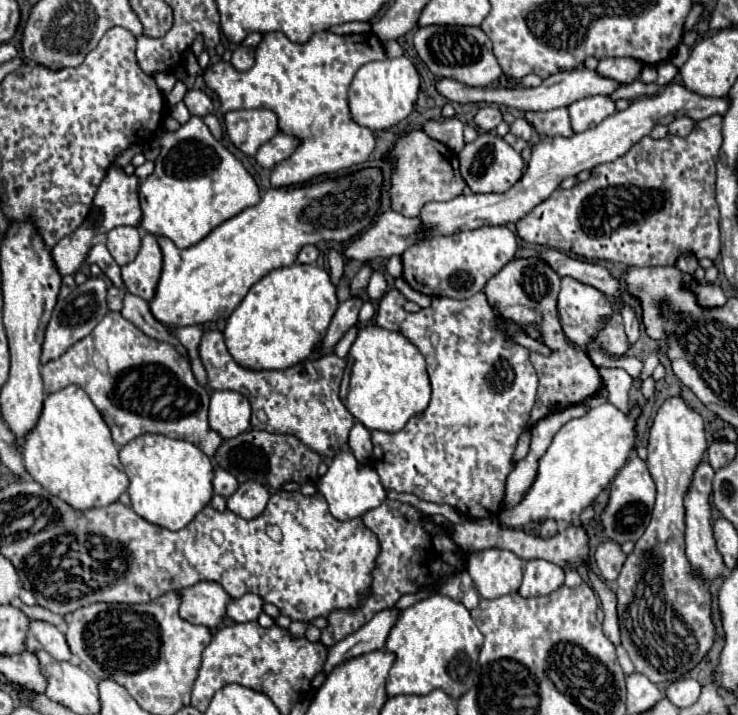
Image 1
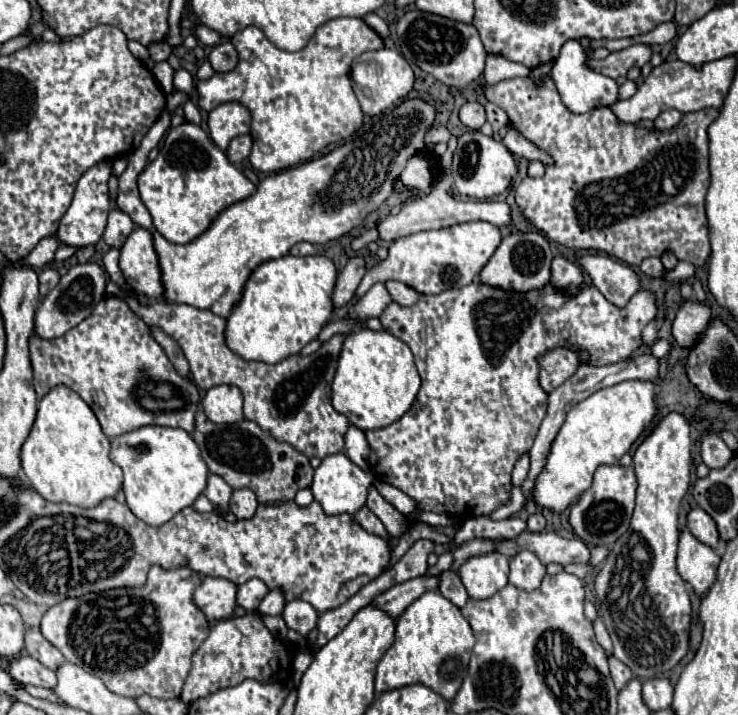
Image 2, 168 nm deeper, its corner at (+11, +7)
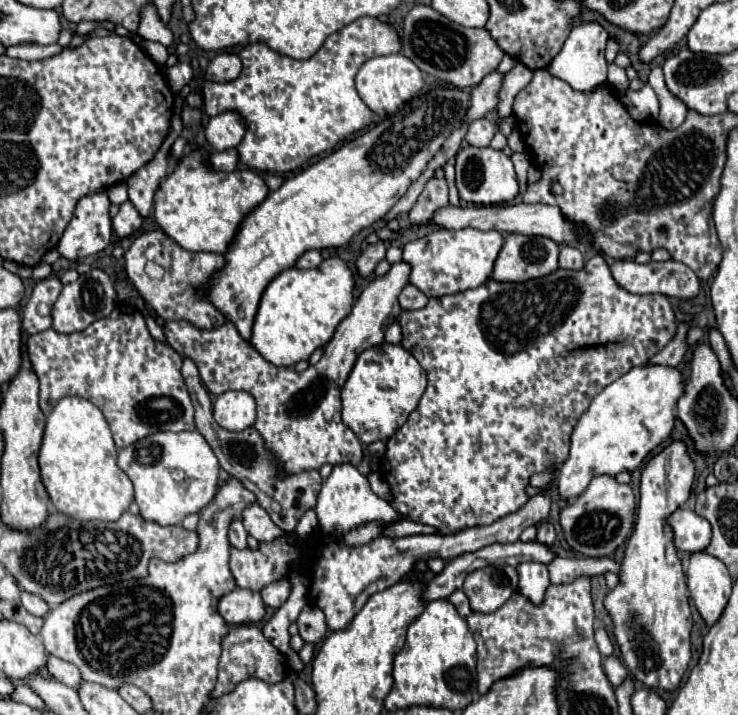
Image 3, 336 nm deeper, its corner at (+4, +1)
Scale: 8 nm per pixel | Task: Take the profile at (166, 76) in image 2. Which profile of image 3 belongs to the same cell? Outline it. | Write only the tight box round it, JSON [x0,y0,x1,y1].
[141,40,169,70]

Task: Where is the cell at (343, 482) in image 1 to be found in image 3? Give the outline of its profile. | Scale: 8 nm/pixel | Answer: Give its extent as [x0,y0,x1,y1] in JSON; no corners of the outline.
[315,464,403,534]

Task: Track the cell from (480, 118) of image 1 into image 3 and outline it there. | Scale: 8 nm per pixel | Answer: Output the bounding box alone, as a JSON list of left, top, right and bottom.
[465,118,497,146]

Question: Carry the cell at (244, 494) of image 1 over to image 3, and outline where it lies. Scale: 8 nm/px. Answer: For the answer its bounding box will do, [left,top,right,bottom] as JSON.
[243,502,283,542]

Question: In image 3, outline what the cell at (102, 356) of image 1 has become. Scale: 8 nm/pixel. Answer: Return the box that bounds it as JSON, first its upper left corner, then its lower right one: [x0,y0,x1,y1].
[27,304,195,448]

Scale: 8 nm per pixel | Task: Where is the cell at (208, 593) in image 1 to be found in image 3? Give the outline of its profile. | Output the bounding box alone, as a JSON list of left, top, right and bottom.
[217,588,265,624]

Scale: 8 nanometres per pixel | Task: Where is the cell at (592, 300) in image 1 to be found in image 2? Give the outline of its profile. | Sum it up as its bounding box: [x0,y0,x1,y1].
[550,254,584,294]

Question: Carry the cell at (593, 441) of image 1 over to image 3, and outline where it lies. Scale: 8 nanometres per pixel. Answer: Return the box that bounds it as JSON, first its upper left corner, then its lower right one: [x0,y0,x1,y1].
[557,366,683,500]

